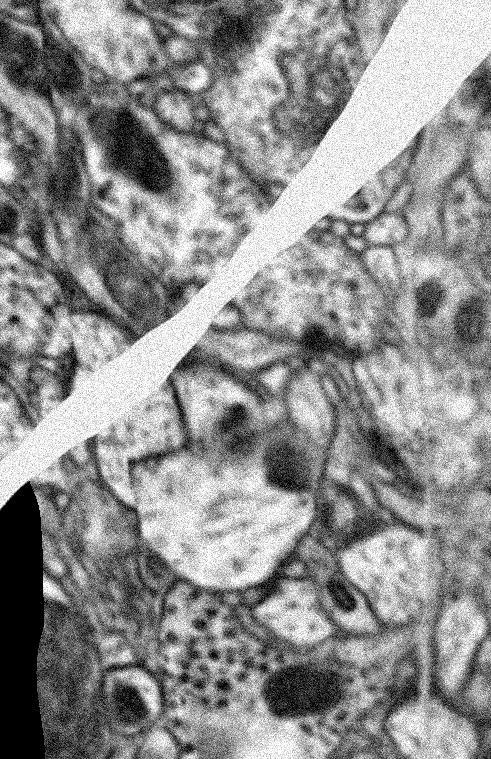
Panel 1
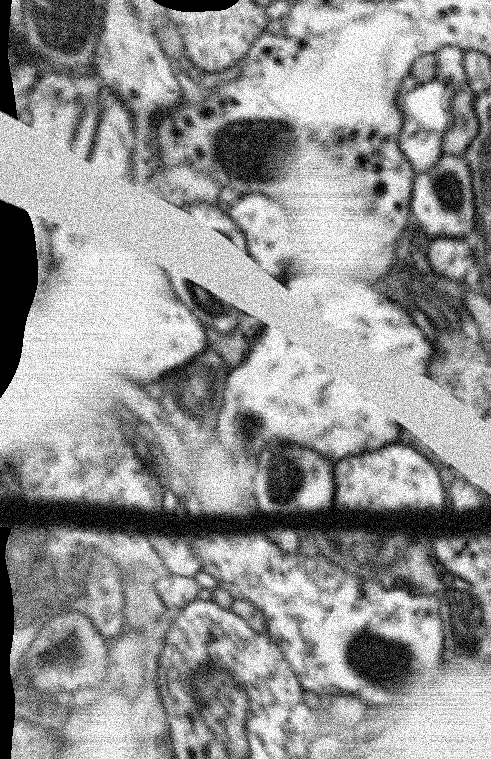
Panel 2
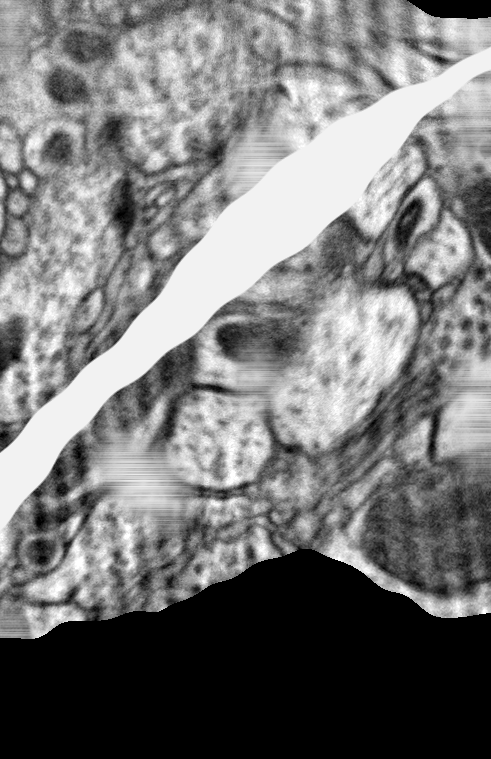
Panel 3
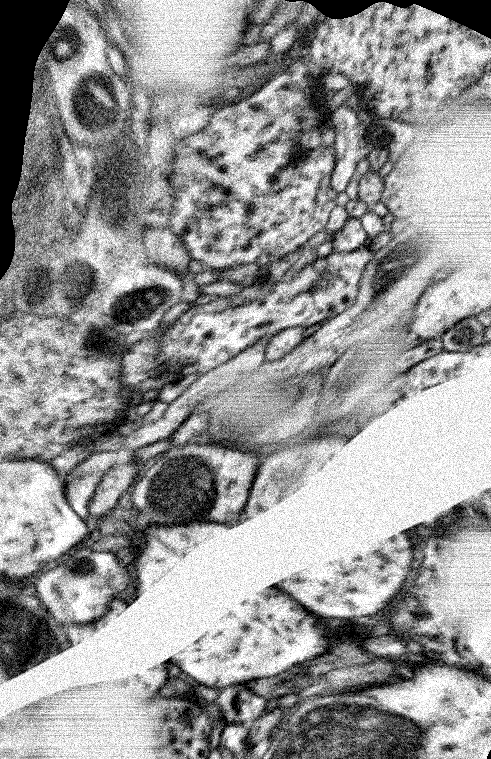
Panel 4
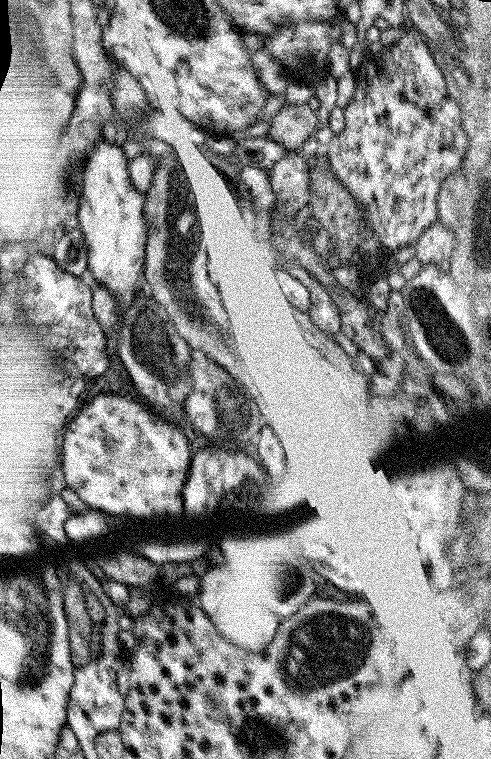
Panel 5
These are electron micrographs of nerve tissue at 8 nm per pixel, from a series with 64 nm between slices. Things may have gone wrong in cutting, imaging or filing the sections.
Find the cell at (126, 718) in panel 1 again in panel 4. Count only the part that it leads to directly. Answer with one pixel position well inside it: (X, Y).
(236, 737)

